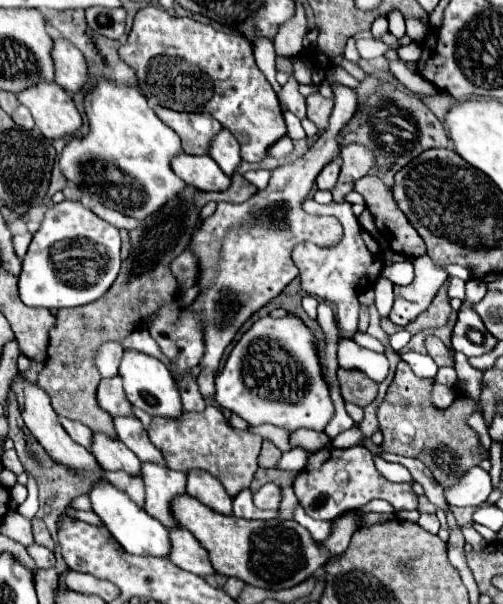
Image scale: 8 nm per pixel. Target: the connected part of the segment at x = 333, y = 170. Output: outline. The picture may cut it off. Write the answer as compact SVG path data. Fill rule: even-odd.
M331 162L327 164L327 168L323 168L323 172L317 176L317 188L319 190L333 190L335 184L337 184L337 178L339 178L339 162Z

